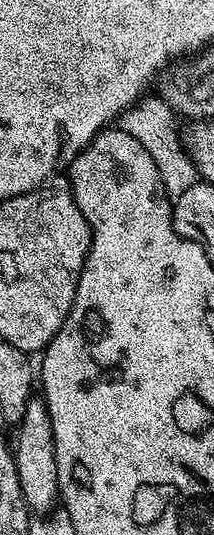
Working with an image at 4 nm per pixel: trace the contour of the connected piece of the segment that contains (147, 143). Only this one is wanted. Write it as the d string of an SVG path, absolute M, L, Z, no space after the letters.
M160 96L142 97L133 107L127 108L118 119L118 126L132 135L132 138L148 152L160 173L167 196L174 200L178 199L180 194L184 194L198 178L194 164L184 147L180 130L178 132L176 128L176 122L178 122L176 114Z

